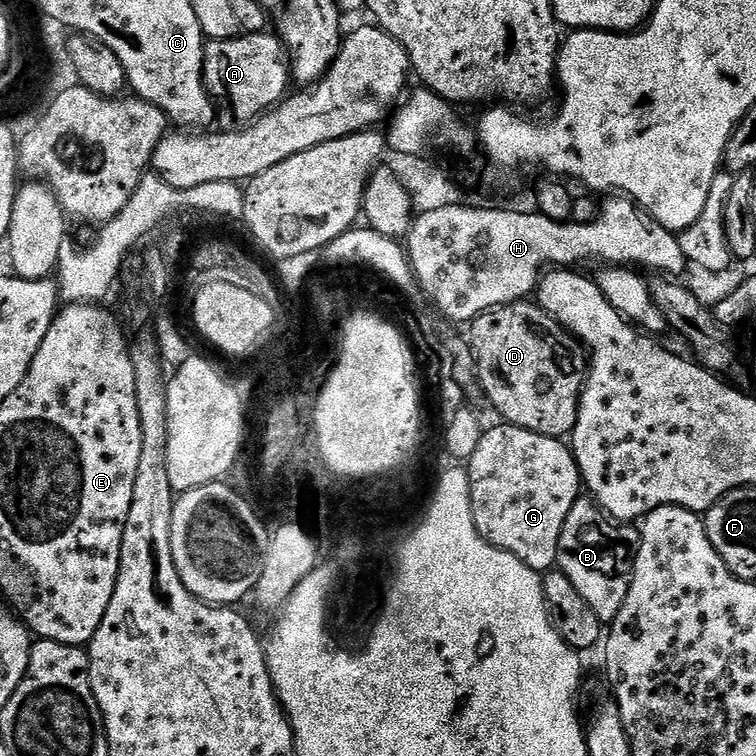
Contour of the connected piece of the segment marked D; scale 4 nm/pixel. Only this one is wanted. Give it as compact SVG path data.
M517 302L492 308L471 321L470 328L470 347L478 365L478 380L488 391L499 419L515 428L525 428L543 436L567 437L576 424L580 395L590 371L590 357L580 341L536 302Z

